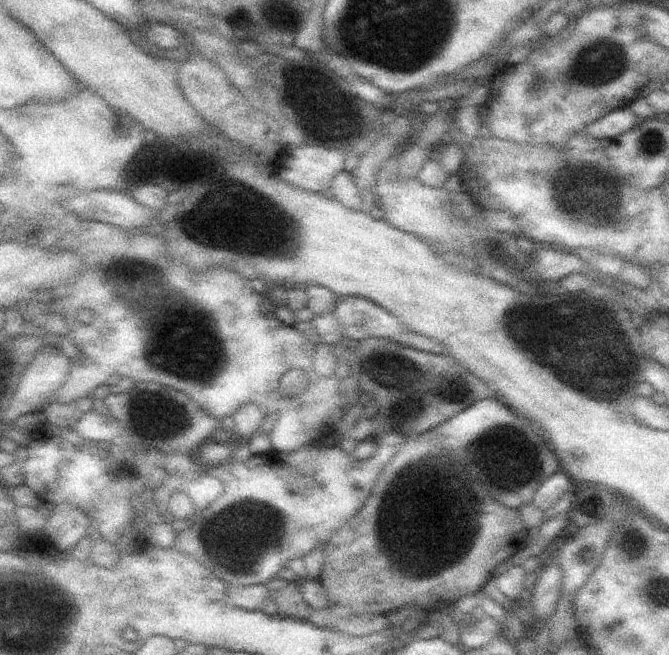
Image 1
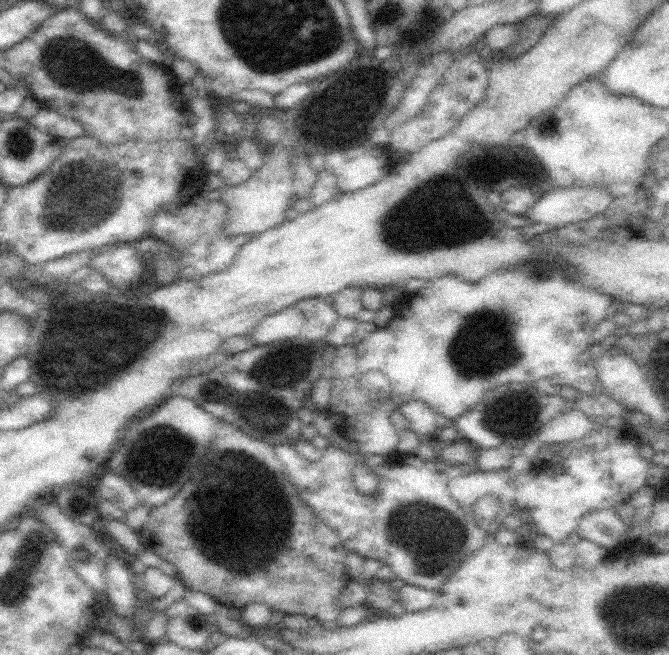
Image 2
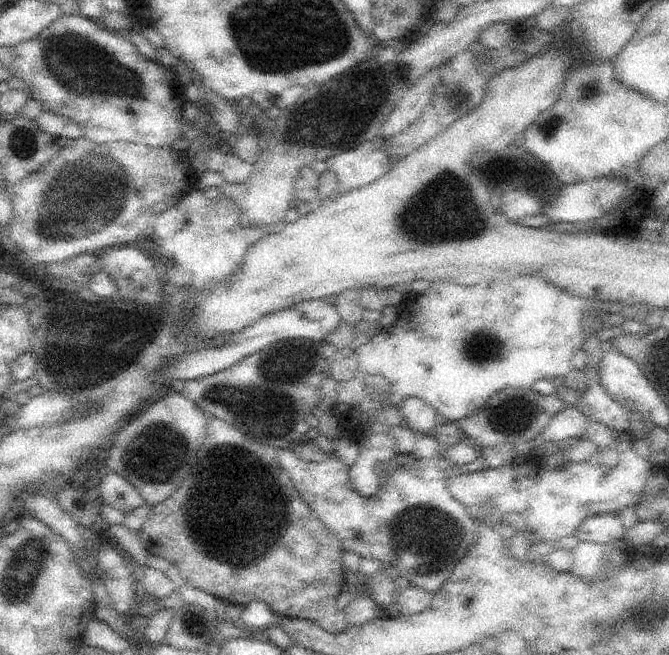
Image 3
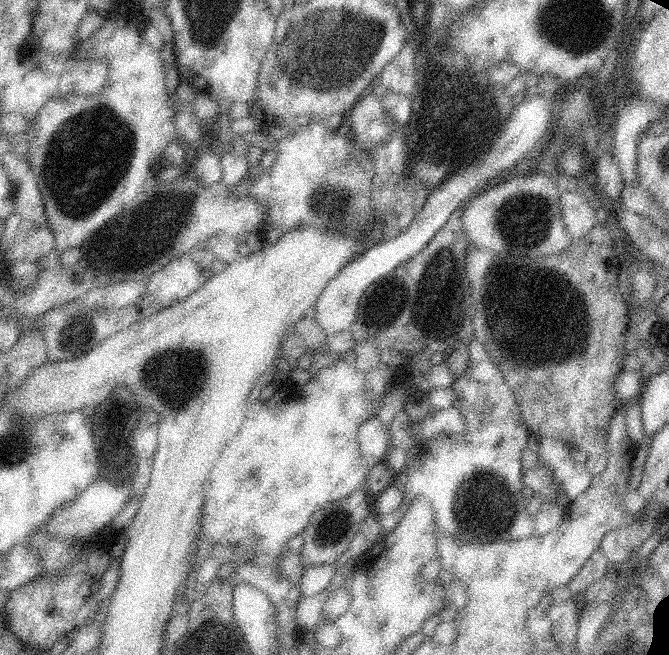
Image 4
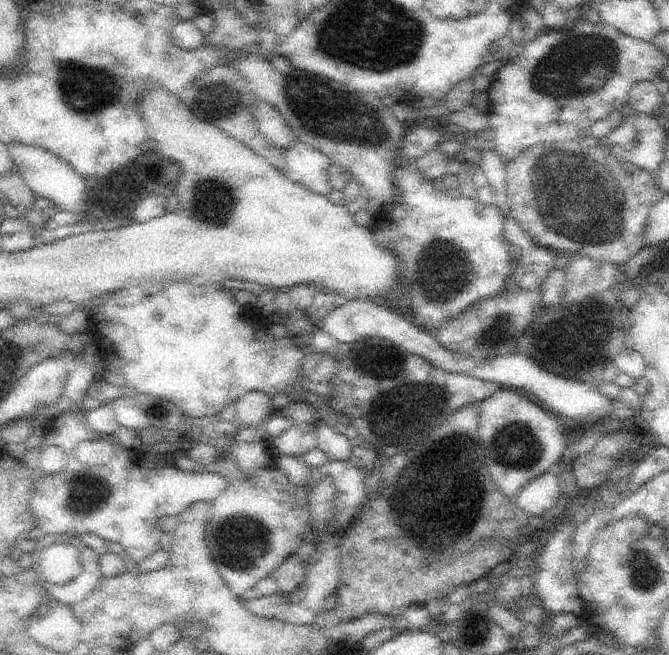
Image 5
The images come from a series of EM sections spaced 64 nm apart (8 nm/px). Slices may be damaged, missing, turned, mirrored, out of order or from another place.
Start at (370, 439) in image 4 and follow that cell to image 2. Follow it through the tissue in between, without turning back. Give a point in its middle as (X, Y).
(419, 417)

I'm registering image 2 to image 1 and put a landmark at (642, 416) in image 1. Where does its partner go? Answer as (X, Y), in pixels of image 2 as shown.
(26, 416)

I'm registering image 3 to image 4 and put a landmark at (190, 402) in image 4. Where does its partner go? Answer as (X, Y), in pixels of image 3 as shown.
(465, 231)

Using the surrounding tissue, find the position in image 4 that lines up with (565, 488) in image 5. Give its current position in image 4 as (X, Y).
(581, 192)

